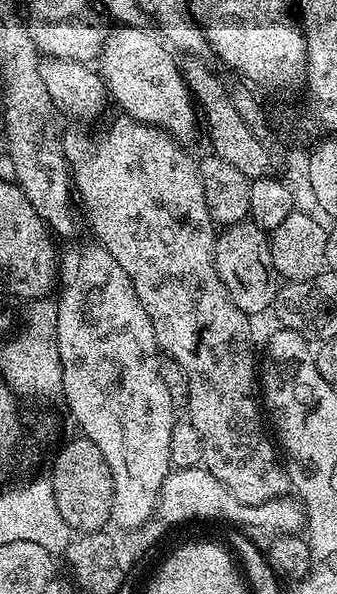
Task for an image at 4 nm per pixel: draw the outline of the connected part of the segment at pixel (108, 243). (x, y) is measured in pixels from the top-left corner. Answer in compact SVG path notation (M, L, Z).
M118 114L110 128L105 128L102 132L95 133L94 136L88 136L85 132L68 133L66 131L61 138L61 145L69 163L71 180L79 193L80 203L81 200L85 203L85 214L89 218L89 224L93 227L94 234L97 235L94 236L96 243L105 248L107 254L111 254L111 258L115 258L115 262L119 262L119 266L123 266L127 278L131 278L131 286L135 286L135 294L139 294L139 302L143 302L143 310L147 310L147 318L151 318L151 326L155 330L158 349L168 359L179 362L179 366L183 366L183 370L187 374L187 382L189 383L189 407L187 411L195 430L199 430L199 438L203 438L203 466L219 478L220 482L223 482L228 490L235 494L239 502L249 504L271 502L272 499L290 495L289 471L285 469L282 457L279 455L267 428L267 433L265 433L265 428L261 425L263 408L259 403L259 360L256 355L253 357L253 336L249 333L249 322L251 320L243 310L236 306L227 287L220 280L214 254L218 233L215 231L211 214L207 210L207 198L203 198L203 182L197 173L198 161L192 160L185 153L185 148L181 144L184 143L178 137L169 132L164 132L156 124L144 124L124 114Z

